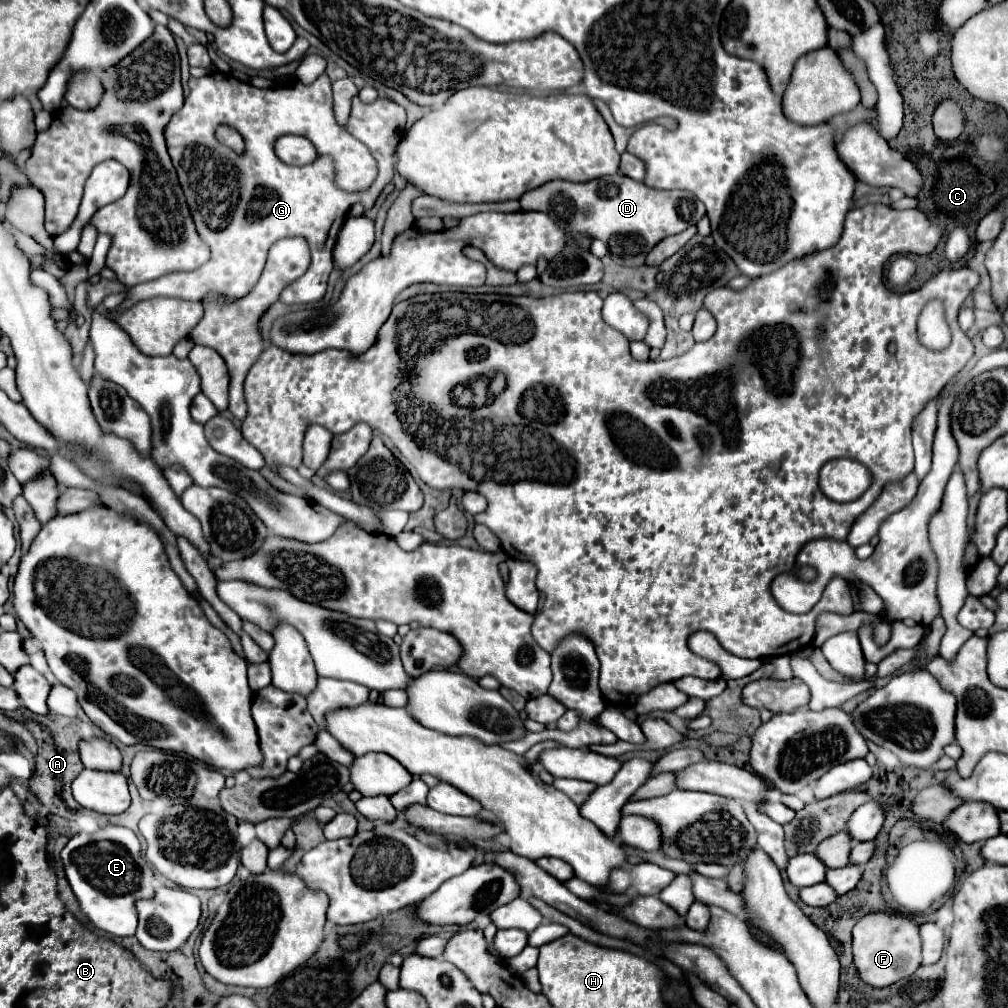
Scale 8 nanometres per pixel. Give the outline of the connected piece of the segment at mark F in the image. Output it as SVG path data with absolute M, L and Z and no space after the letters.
M869 913L853 927L853 963L863 983L873 989L889 987L909 977L921 963L921 941L915 921L903 915Z

